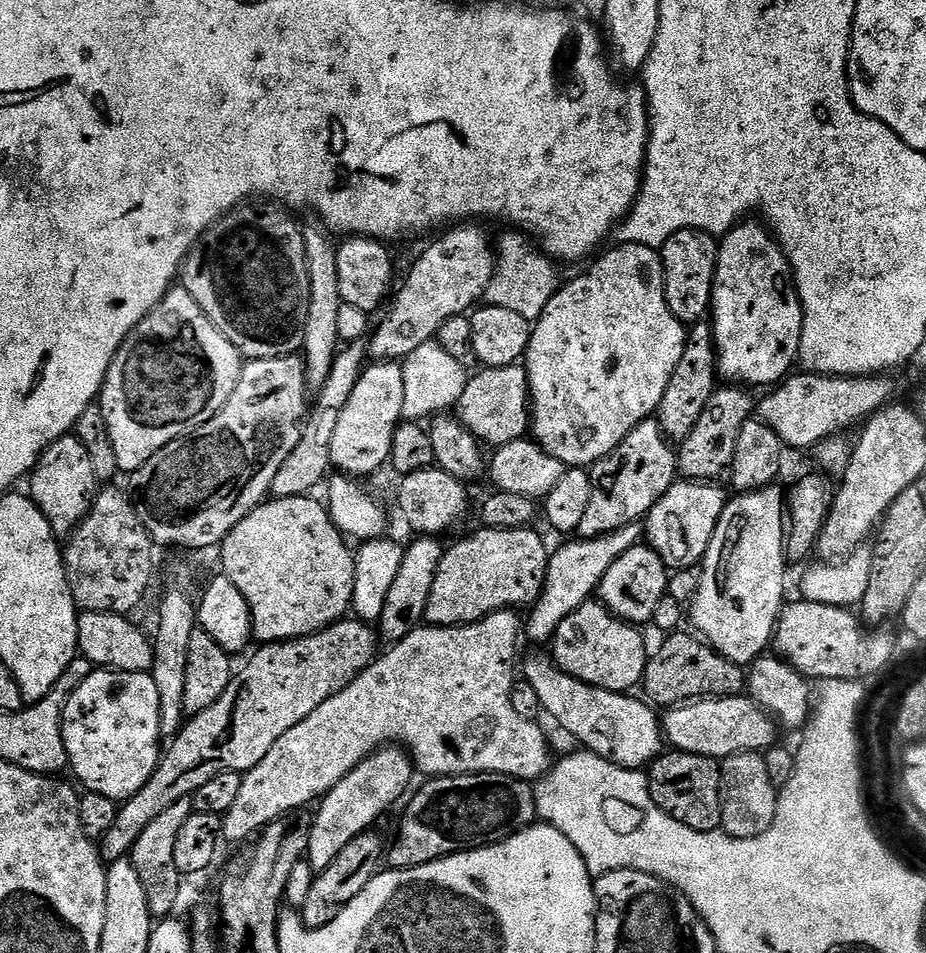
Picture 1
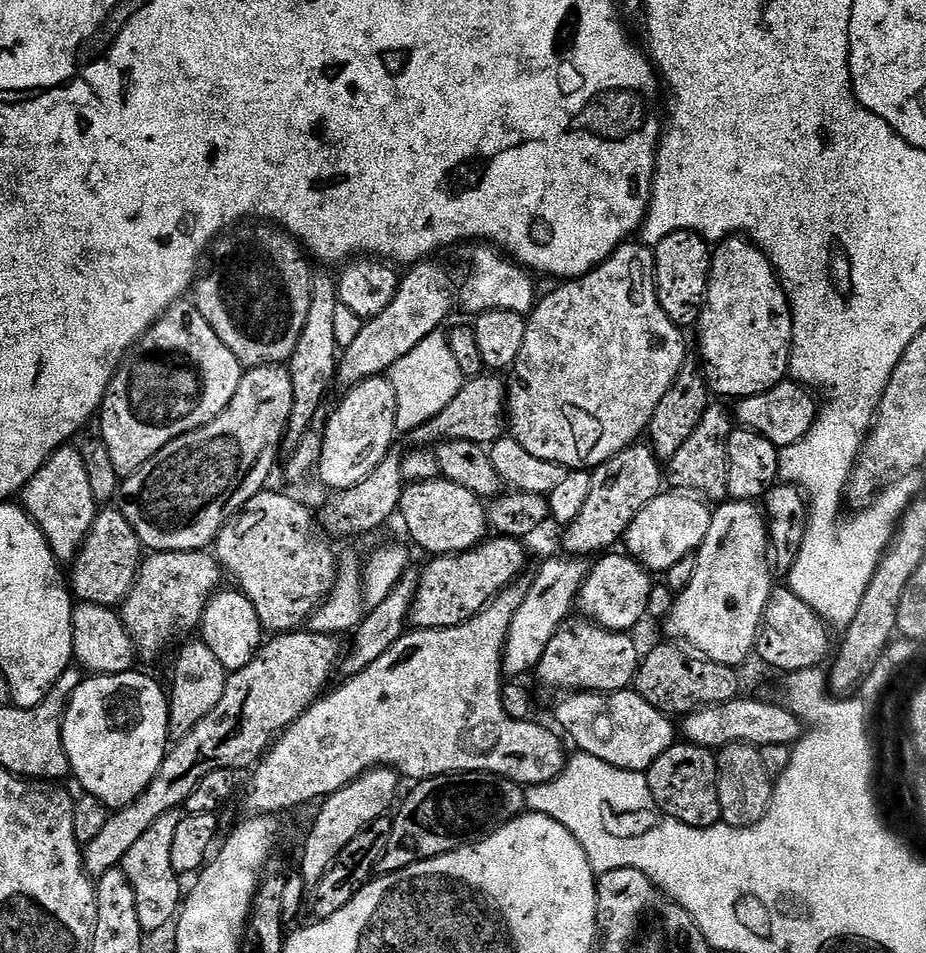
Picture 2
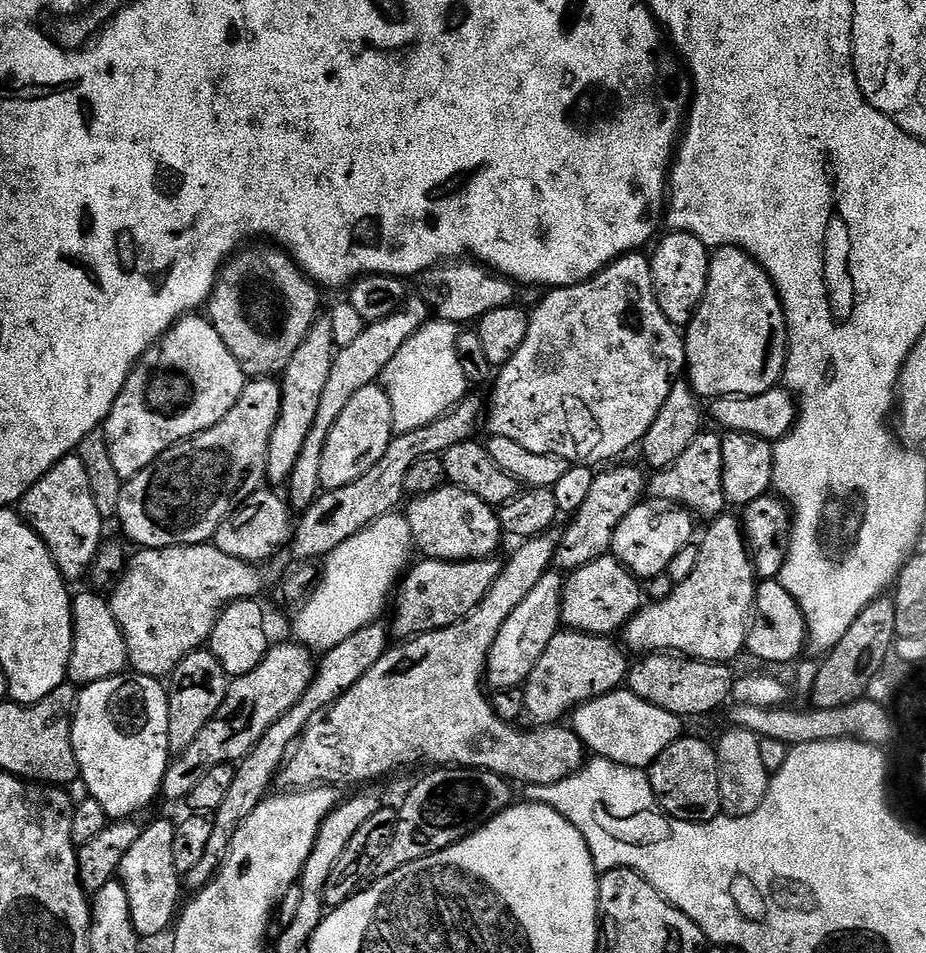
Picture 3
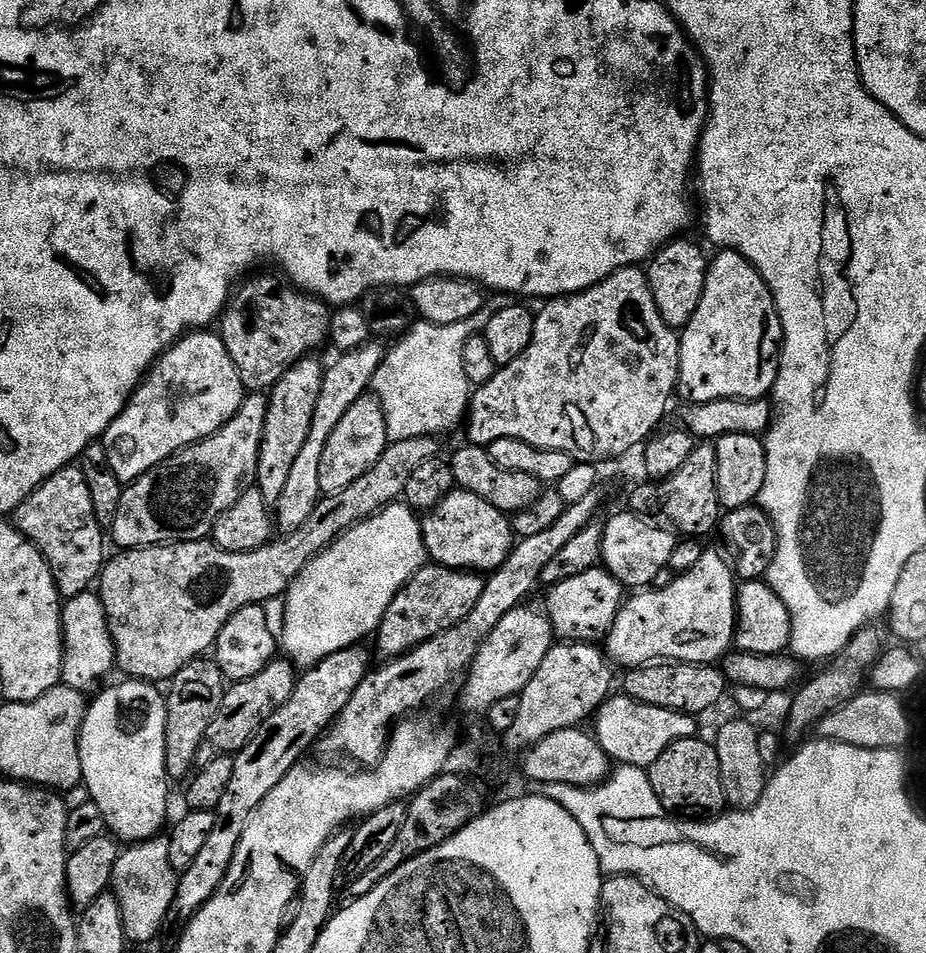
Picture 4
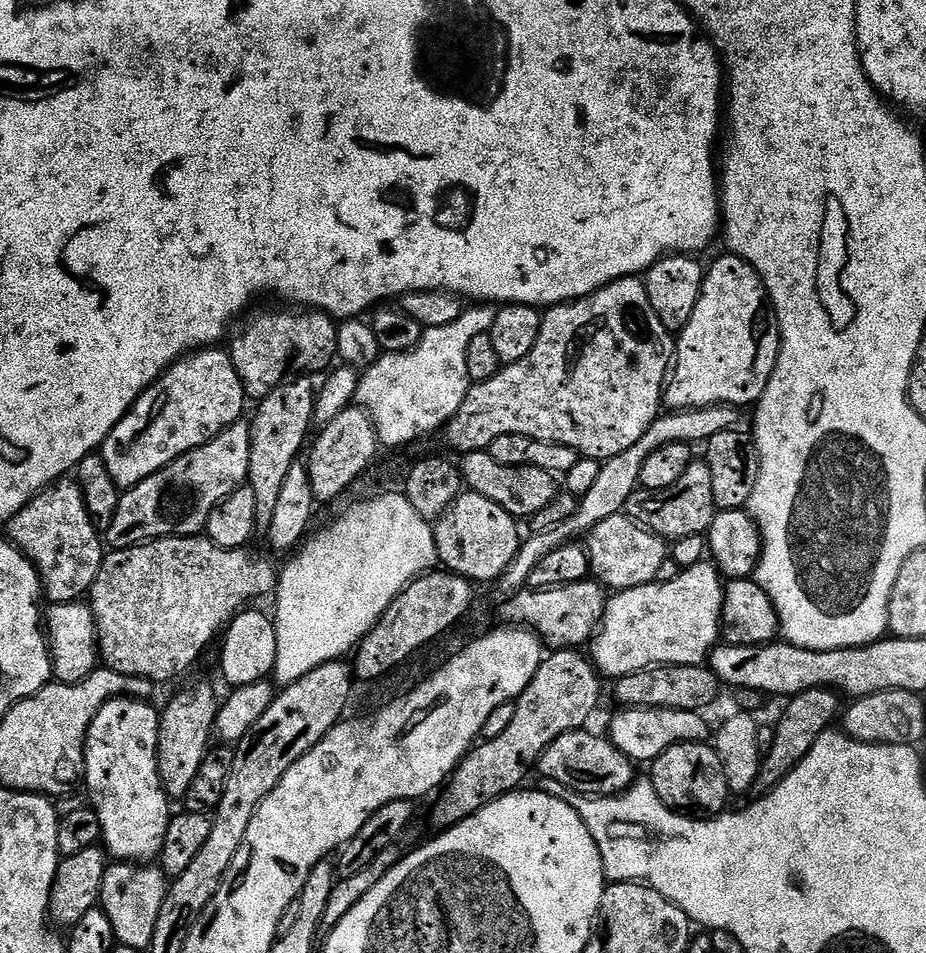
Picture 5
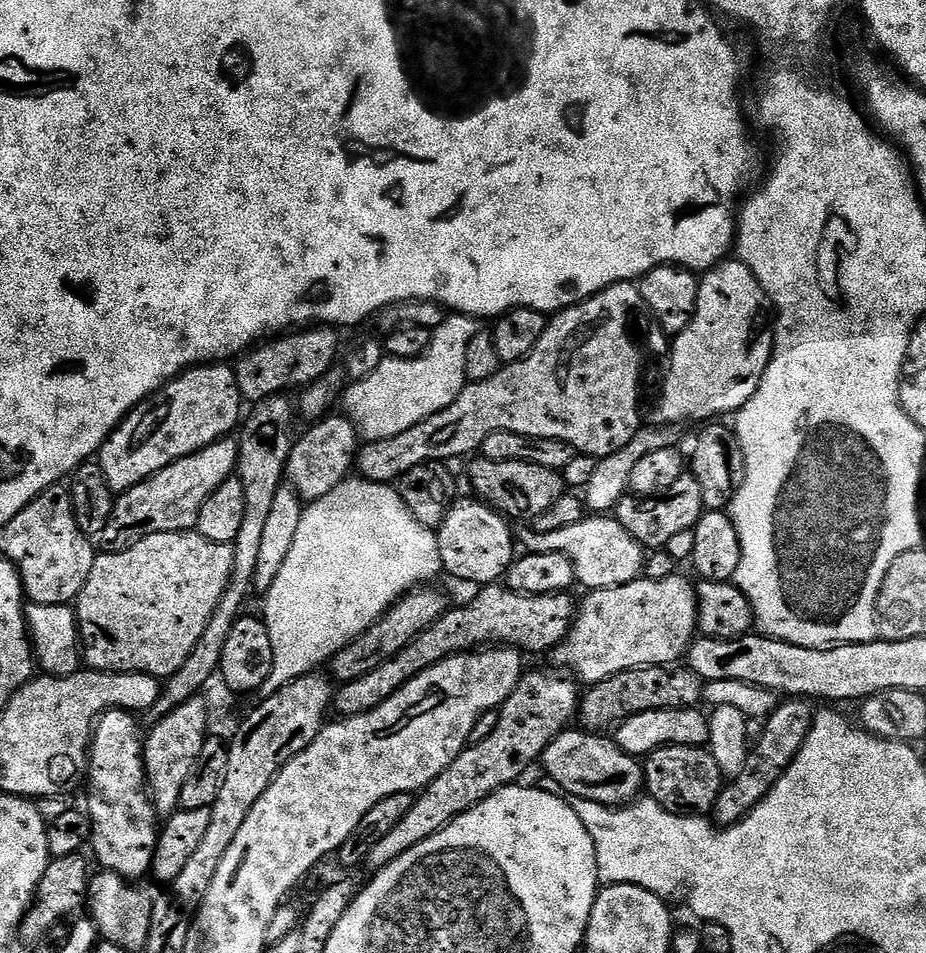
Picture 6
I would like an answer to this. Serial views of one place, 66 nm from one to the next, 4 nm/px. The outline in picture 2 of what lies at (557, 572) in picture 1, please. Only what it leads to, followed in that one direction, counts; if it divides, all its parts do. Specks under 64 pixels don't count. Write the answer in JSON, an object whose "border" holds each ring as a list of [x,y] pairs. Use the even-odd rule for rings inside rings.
{"border":[[[559,555],[550,557],[537,570],[536,577],[532,580],[532,585],[530,583],[527,585],[522,606],[518,606],[518,610],[514,614],[508,641],[504,647],[504,671],[509,677],[520,678],[523,677],[520,676],[523,672],[531,673],[535,669],[536,663],[542,658],[542,654],[546,654],[546,646],[550,646],[550,638],[554,638],[558,626],[562,626],[562,622],[573,615],[574,609],[576,608],[576,599],[582,590],[584,579],[588,577],[590,564],[587,559],[579,556]]]}

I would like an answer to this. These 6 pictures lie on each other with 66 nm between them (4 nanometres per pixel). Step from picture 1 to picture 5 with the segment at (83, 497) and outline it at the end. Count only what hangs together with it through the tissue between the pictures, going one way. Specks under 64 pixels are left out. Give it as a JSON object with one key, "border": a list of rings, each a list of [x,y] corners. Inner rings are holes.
{"border":[[[61,478],[43,488],[6,525],[11,540],[36,568],[42,592],[53,604],[74,602],[89,595],[106,555],[101,533],[90,522],[82,490],[75,479]]]}

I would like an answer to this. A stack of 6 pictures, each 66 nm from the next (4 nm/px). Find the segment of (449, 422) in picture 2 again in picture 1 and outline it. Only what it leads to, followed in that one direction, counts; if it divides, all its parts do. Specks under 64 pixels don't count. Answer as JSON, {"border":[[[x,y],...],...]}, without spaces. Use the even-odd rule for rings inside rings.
{"border":[[[519,364],[475,371],[469,375],[465,392],[456,402],[454,416],[466,431],[492,448],[525,439],[531,429],[527,369]]]}

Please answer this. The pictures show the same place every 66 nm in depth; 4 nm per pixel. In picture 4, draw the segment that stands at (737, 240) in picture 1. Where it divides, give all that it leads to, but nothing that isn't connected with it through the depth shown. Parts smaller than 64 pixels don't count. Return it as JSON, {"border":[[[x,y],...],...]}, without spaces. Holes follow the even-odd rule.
{"border":[[[720,250],[711,257],[702,302],[694,310],[694,318],[679,333],[680,383],[679,391],[689,396],[689,401],[701,404],[715,400],[763,400],[769,395],[780,369],[780,349],[784,331],[772,291],[766,286],[762,274],[742,254]]]}

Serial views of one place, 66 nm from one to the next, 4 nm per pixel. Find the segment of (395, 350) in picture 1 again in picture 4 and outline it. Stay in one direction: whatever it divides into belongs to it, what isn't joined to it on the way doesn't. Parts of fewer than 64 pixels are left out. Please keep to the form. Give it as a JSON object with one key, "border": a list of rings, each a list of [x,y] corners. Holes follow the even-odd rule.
{"border":[[[369,339],[360,348],[340,352],[337,360],[325,367],[314,419],[310,421],[310,435],[290,470],[288,481],[282,490],[282,498],[278,498],[274,506],[274,524],[281,533],[287,534],[306,526],[310,514],[314,514],[321,496],[324,495],[321,485],[322,453],[326,450],[326,442],[330,442],[330,434],[334,434],[338,422],[342,422],[342,417],[346,415],[346,410],[350,410],[350,406],[354,406],[354,402],[361,400],[371,389],[375,371],[382,366],[386,353],[385,346],[379,343],[383,344],[379,339]]]}

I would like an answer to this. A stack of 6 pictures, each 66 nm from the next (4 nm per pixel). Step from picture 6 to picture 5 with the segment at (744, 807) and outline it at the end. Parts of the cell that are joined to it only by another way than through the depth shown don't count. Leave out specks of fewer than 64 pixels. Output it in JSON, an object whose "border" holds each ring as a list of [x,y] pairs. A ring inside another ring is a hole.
{"border":[[[811,688],[805,692],[799,692],[797,696],[791,697],[784,708],[784,713],[777,720],[774,720],[774,742],[768,752],[763,753],[760,761],[760,769],[751,791],[756,794],[767,794],[781,784],[789,774],[796,768],[796,765],[810,754],[814,742],[824,732],[833,727],[832,719],[837,719],[841,711],[841,697],[830,688]]]}

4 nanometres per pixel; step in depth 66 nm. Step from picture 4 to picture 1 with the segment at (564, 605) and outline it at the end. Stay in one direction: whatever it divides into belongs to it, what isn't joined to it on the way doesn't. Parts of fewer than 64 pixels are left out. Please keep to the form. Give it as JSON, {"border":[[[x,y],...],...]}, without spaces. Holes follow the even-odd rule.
{"border":[[[644,542],[635,544],[630,550],[626,550],[626,554],[622,554],[622,558],[618,558],[618,562],[614,562],[614,566],[610,566],[610,570],[606,570],[606,574],[602,574],[598,599],[619,620],[637,626],[651,625],[654,609],[668,594],[669,575],[669,568],[654,549]]]}

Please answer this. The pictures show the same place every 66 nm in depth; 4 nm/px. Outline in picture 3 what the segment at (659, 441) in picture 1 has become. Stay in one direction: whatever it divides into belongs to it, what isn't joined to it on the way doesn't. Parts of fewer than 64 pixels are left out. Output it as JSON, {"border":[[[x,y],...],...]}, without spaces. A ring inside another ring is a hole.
{"border":[[[612,468],[609,472],[601,471],[597,474],[586,502],[571,517],[572,525],[556,540],[555,567],[561,573],[571,574],[582,566],[590,566],[590,562],[609,555],[618,522],[622,522],[622,518],[626,518],[626,514],[630,514],[630,510],[641,503],[645,492],[646,476],[636,468]]]}

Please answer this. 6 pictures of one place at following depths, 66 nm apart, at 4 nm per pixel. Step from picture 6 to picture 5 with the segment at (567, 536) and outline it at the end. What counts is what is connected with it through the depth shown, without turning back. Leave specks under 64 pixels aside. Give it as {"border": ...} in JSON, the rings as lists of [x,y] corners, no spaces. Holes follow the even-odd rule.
{"border":[[[623,514],[605,518],[589,529],[586,547],[591,575],[605,589],[618,592],[653,583],[670,556],[670,548],[665,541]]]}

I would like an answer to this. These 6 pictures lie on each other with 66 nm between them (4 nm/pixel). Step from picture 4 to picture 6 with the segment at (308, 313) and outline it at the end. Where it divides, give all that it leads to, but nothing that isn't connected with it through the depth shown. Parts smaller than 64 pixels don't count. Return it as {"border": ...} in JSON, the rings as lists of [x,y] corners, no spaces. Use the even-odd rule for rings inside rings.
{"border":[[[309,326],[292,330],[279,338],[268,338],[255,345],[235,361],[234,371],[238,390],[245,401],[260,404],[266,398],[291,393],[291,388],[303,390],[315,384],[337,367],[341,333],[332,326]]]}

